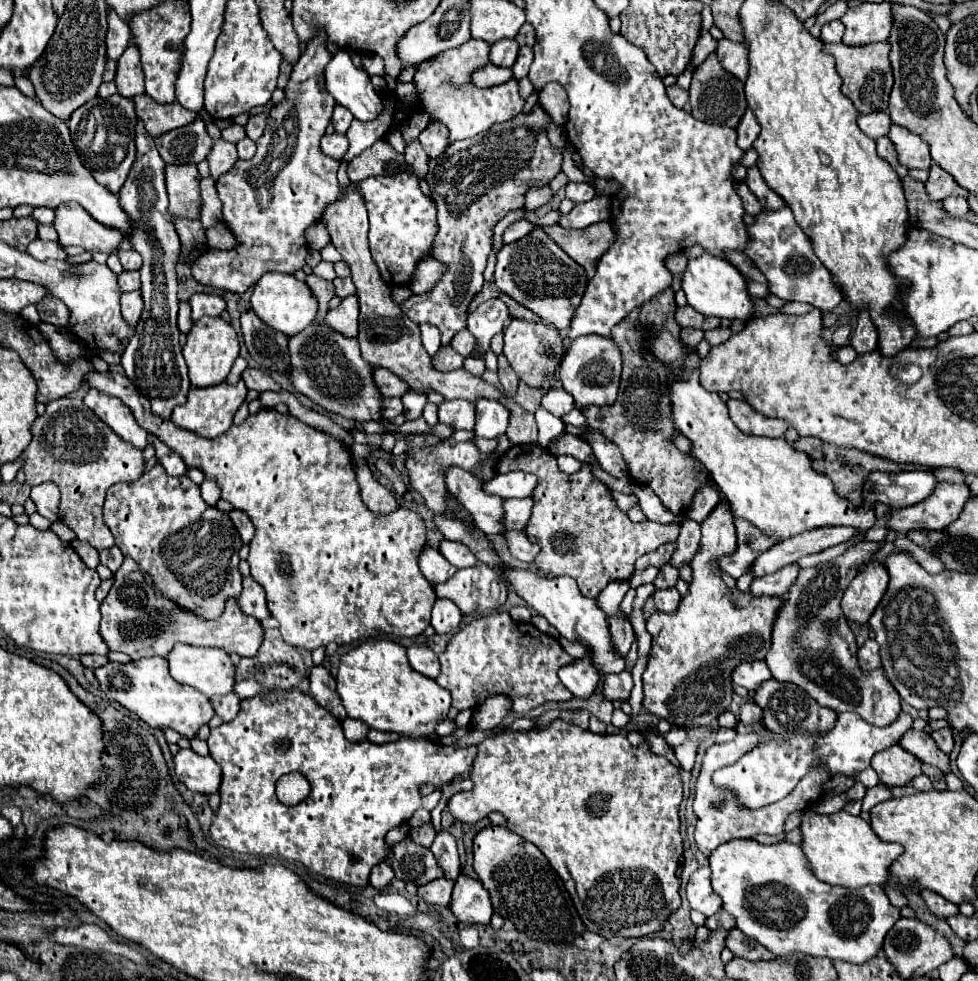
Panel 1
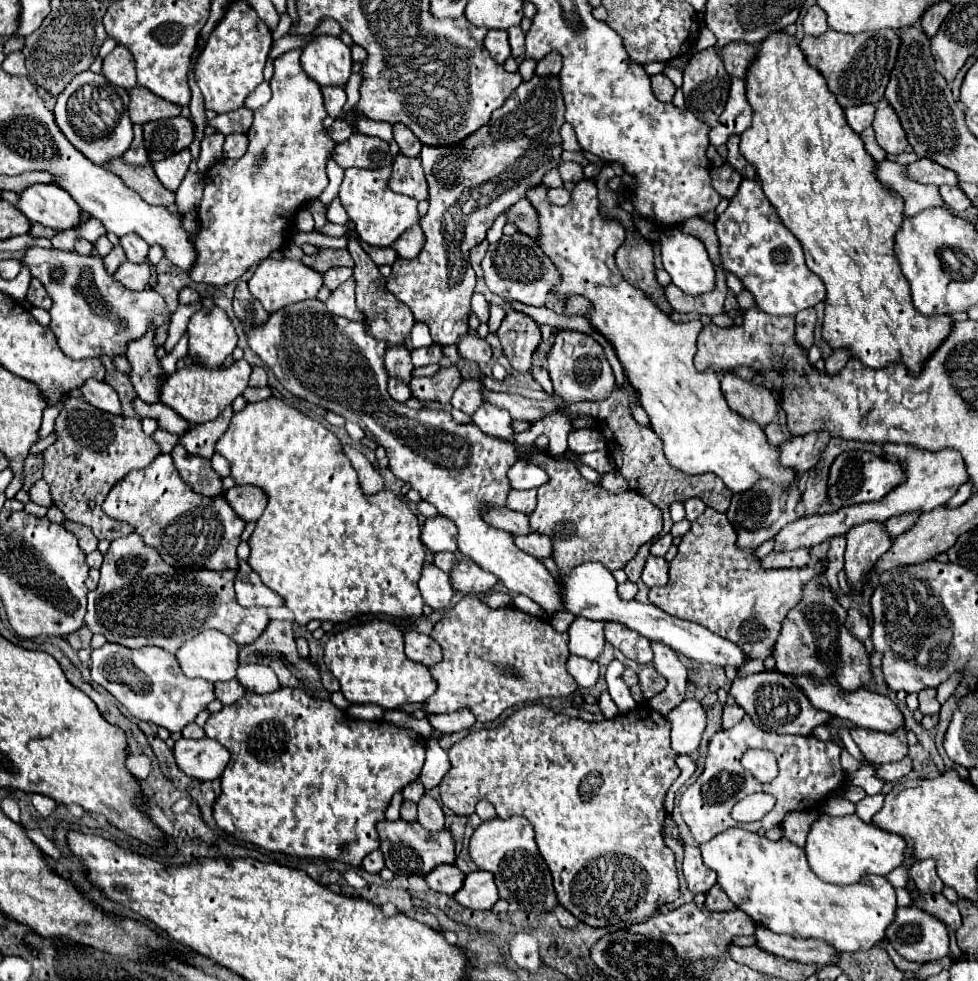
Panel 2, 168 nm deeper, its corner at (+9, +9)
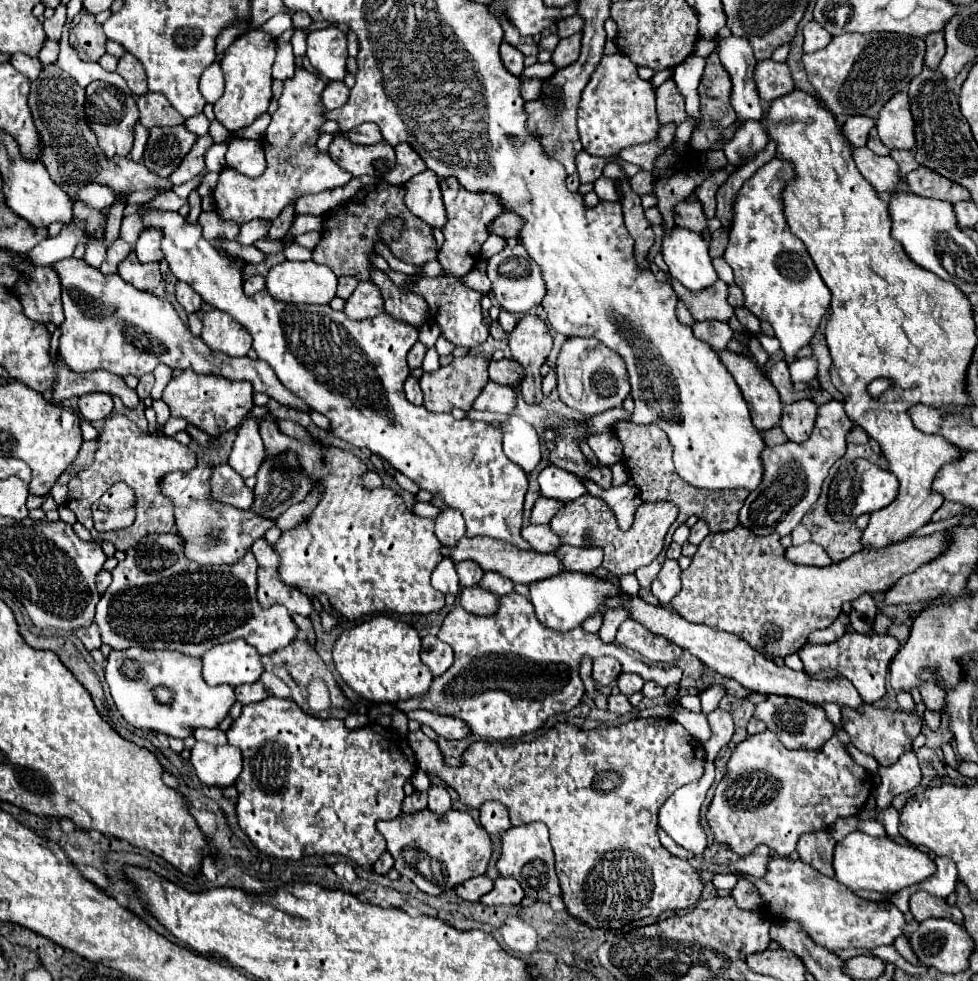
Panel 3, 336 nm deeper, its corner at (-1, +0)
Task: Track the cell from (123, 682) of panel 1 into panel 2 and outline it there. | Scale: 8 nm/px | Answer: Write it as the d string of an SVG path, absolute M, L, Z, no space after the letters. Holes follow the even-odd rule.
M105 643L91 653L91 677L95 683L105 687L135 719L155 723L171 733L181 731L187 723L195 721L195 717L215 699L213 683L205 679L191 681L185 677L177 657L161 647L127 649L117 643ZM175 685L183 689L183 699L179 703L169 699L169 689Z

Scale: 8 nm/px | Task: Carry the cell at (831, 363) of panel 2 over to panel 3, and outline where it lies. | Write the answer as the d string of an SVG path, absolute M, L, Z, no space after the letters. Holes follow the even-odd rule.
M831 400L819 406L817 422L813 434L805 442L785 442L773 448L763 450L765 476L763 482L751 492L739 512L739 522L745 528L751 528L757 536L767 536L777 532L787 536L801 522L805 512L817 502L823 480L827 478L829 468L845 454L845 438L853 422L847 418L841 400Z

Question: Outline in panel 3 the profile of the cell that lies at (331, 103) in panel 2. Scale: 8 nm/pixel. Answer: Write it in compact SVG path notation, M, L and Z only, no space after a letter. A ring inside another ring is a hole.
M329 82L321 94L321 100L327 106L327 110L335 110L335 108L345 106L347 98L349 98L349 88L343 82Z

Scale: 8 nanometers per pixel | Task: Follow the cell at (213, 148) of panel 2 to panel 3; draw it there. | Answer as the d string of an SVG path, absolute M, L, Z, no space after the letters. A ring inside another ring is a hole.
M213 120L211 122L211 128L209 128L209 134L211 134L211 138L217 142L217 144L221 144L221 142L225 142L229 136L231 136L231 132L223 126L223 124L219 124L217 120Z

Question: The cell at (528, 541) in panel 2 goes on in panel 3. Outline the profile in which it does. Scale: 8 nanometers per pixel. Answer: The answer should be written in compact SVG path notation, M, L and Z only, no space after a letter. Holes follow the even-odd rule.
M567 544L559 546L553 554L559 558L559 562L563 562L565 572L593 572L603 560L603 550L599 548L575 548Z

